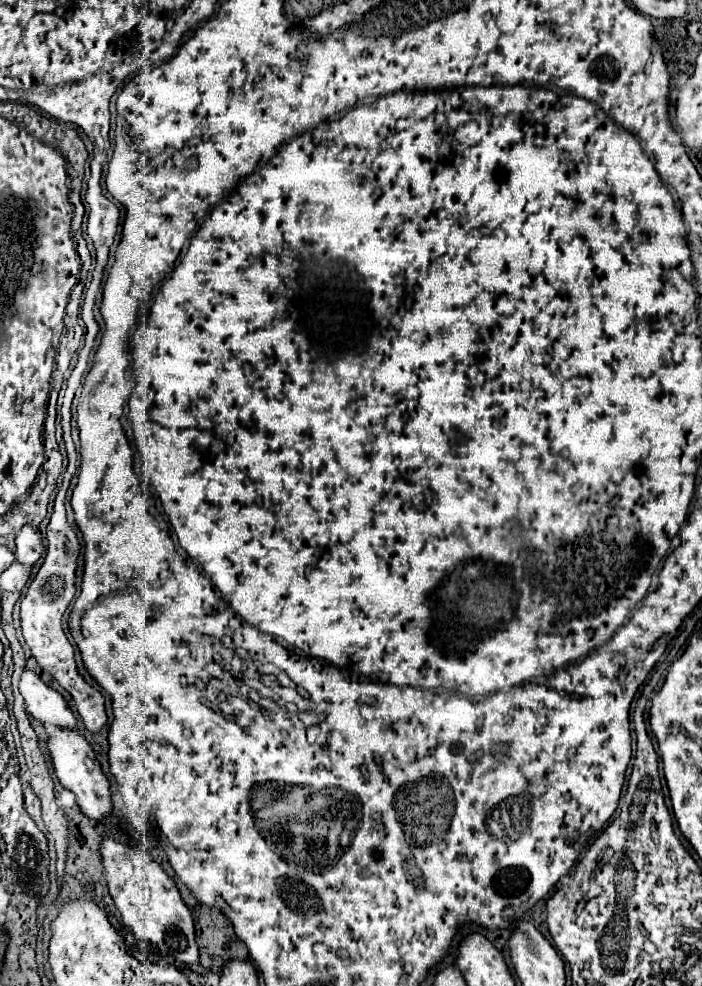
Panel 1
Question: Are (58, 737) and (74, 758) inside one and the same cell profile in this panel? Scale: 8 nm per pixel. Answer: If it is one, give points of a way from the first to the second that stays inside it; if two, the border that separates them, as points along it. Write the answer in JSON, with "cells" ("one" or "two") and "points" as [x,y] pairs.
{"cells":"one","points":[[73,758]]}

